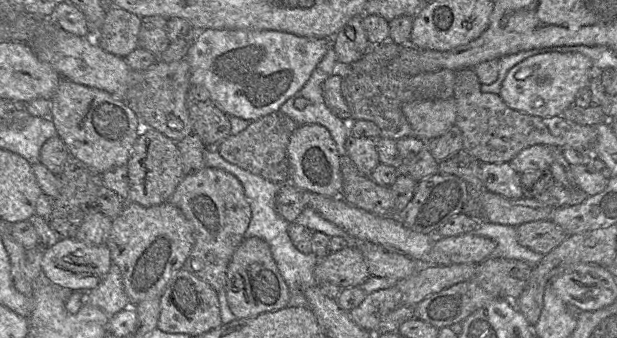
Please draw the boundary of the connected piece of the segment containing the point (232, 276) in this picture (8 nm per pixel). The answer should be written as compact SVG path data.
M262 238L244 239L236 248L226 273L227 303L236 319L255 317L288 306L290 290L280 273L269 244Z

